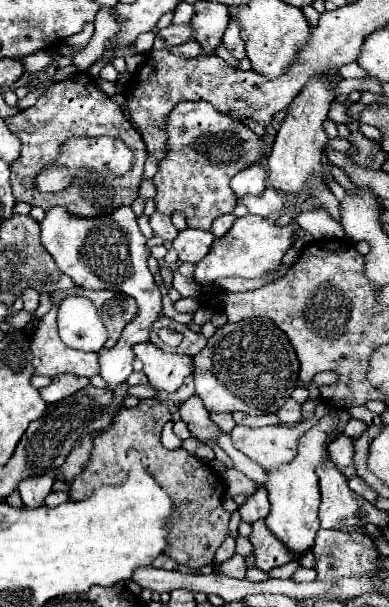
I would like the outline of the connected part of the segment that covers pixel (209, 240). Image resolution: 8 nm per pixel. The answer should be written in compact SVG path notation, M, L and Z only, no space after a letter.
M184 229L174 239L174 249L178 251L178 257L182 263L198 263L210 251L210 245L214 243L214 239L216 237L212 231Z

